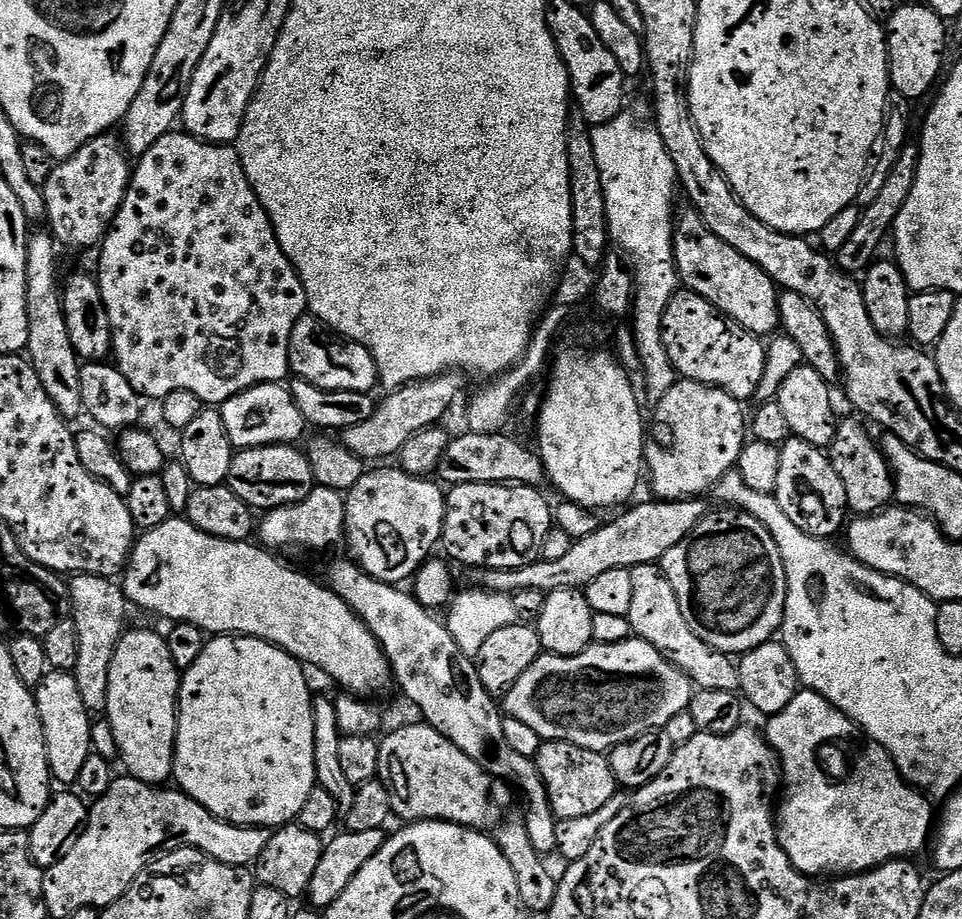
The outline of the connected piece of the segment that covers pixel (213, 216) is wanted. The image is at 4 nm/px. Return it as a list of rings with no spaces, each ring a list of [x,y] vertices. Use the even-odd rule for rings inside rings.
[[[173,130],[158,138],[150,150],[135,161],[134,171],[128,181],[128,192],[116,211],[116,217],[99,245],[100,272],[98,283],[104,309],[108,315],[108,327],[112,330],[112,352],[115,367],[130,382],[130,386],[142,398],[148,396],[155,402],[163,402],[170,394],[186,390],[194,394],[208,406],[223,405],[225,400],[253,388],[256,384],[279,384],[290,376],[288,367],[288,342],[292,327],[305,315],[308,307],[306,290],[302,286],[296,268],[286,258],[278,246],[278,238],[272,229],[266,210],[258,202],[254,190],[240,165],[240,153],[227,144],[207,144],[196,136],[190,136],[183,130]]]

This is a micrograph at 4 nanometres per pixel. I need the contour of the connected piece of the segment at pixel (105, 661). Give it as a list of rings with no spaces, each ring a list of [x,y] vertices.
[[[76,574],[67,581],[68,603],[70,605],[70,618],[78,632],[78,658],[74,675],[78,682],[78,694],[82,694],[82,702],[88,707],[89,713],[100,714],[108,706],[108,674],[110,662],[116,649],[116,644],[126,631],[124,615],[130,611],[130,605],[125,597],[124,589],[115,579],[106,576],[86,576]]]

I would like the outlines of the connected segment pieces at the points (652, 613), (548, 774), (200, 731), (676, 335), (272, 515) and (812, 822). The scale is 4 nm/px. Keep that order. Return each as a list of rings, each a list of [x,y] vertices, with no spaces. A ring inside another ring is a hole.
[[[656,564],[634,566],[630,570],[631,601],[627,617],[632,627],[632,636],[638,640],[650,642],[675,668],[688,676],[697,689],[726,690],[736,692],[740,686],[738,664],[731,655],[711,648],[682,618],[678,598],[668,579],[664,577]]]
[[[550,740],[541,743],[534,759],[544,783],[544,794],[548,797],[552,812],[560,820],[594,814],[594,810],[602,810],[602,806],[618,794],[618,785],[612,767],[608,765],[607,755],[561,740]]]
[[[213,635],[205,643],[202,654],[198,654],[194,666],[183,669],[180,681],[180,695],[176,701],[176,753],[172,759],[172,776],[180,791],[194,798],[194,802],[198,802],[210,815],[217,816],[219,820],[227,820],[229,824],[259,824],[262,828],[275,830],[285,824],[293,823],[299,817],[310,790],[318,787],[314,766],[314,714],[312,713],[314,692],[308,689],[308,680],[304,677],[304,672],[306,672],[305,665],[286,650],[270,642],[253,636]]]
[[[678,290],[666,306],[660,330],[666,354],[683,379],[721,388],[741,402],[755,395],[761,382],[765,345],[721,316],[709,300],[702,299],[697,292]]]
[[[316,486],[297,504],[269,508],[258,520],[259,543],[280,554],[291,548],[297,548],[300,552],[324,552],[336,543],[339,545],[344,535],[344,502],[345,497],[341,493]]]
[[[797,691],[790,706],[767,717],[766,724],[766,739],[776,753],[782,777],[782,795],[774,820],[776,839],[799,872],[813,878],[855,876],[887,860],[915,857],[915,852],[923,850],[924,843],[926,848],[934,832],[933,801],[900,775],[892,755],[881,744],[864,735],[846,713],[837,712],[822,694]]]

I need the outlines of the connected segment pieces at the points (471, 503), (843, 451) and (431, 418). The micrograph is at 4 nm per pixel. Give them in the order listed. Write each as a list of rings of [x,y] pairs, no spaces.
[[[458,484],[447,489],[444,498],[444,521],[442,522],[442,534],[439,538],[439,543],[444,544],[443,555],[449,561],[457,560],[460,564],[468,564],[469,569],[474,568],[521,568],[527,564],[531,564],[533,560],[537,559],[540,540],[544,537],[545,532],[554,524],[554,512],[548,504],[544,501],[543,491],[535,488],[526,488],[523,486],[509,486],[506,484]]]
[[[841,419],[837,423],[836,433],[826,451],[829,462],[834,466],[835,473],[838,474],[838,478],[842,478],[848,512],[857,517],[874,516],[893,503],[892,470],[888,467],[888,461],[885,460],[883,452],[880,451],[877,441],[871,440],[863,426],[859,424],[861,421],[856,420]]]
[[[441,374],[430,380],[415,380],[403,384],[401,388],[391,389],[387,393],[388,397],[373,407],[366,422],[358,422],[358,426],[343,429],[342,443],[346,450],[365,462],[388,462],[391,456],[392,459],[399,457],[402,446],[406,446],[406,441],[414,438],[414,434],[437,427],[443,421],[440,419],[451,410],[452,403],[460,396],[463,378],[460,374]]]

